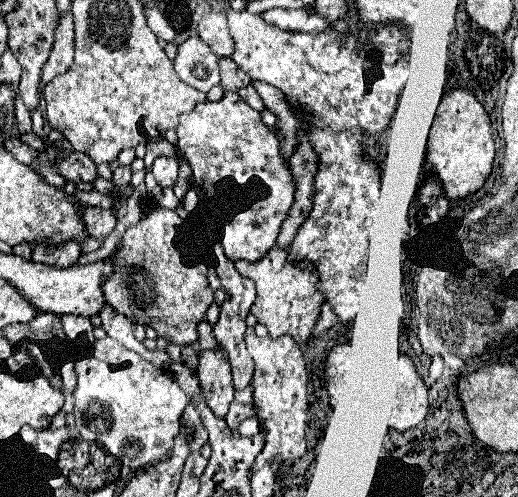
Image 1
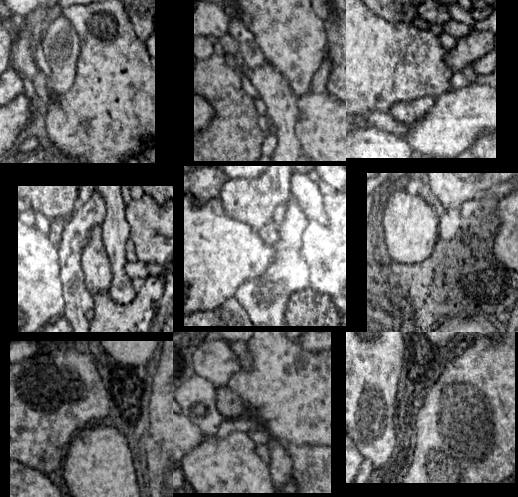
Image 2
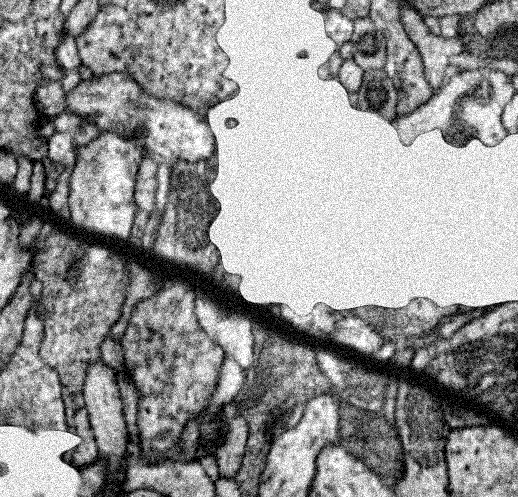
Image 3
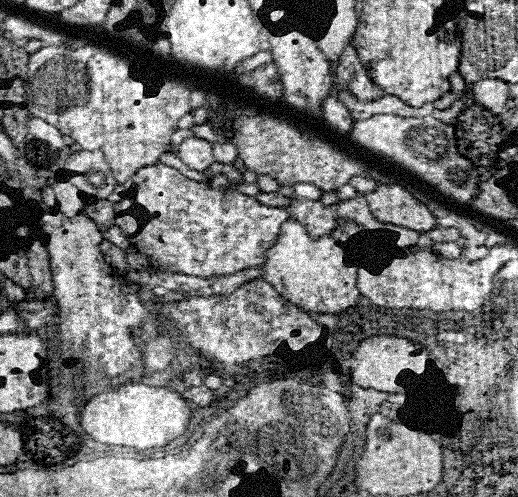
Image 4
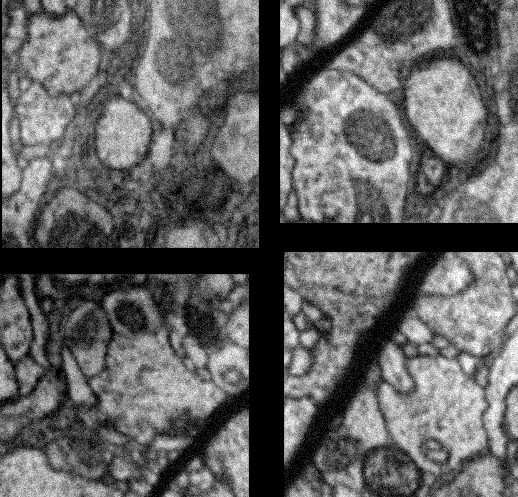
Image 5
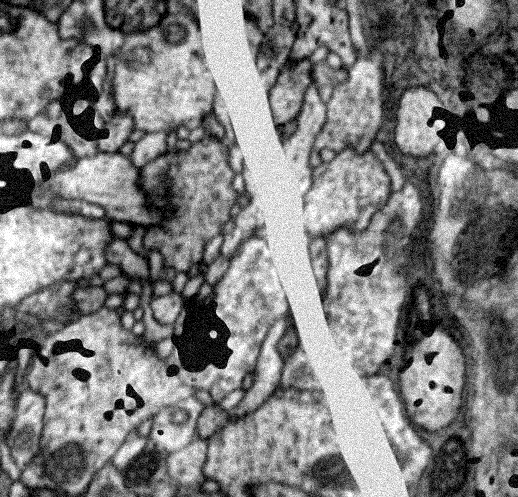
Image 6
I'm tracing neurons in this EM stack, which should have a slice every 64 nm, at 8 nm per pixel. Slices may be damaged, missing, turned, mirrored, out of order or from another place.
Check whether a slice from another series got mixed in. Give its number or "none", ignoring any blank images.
3

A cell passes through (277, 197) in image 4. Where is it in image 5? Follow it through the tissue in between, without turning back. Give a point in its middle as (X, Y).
(203, 479)

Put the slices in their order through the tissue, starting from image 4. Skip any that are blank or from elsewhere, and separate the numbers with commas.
4, 1, 6, 2, 5

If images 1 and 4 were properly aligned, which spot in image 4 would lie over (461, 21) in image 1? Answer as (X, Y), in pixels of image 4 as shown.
(20, 417)

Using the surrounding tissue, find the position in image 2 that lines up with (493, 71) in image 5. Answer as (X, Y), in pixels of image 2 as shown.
(151, 448)

